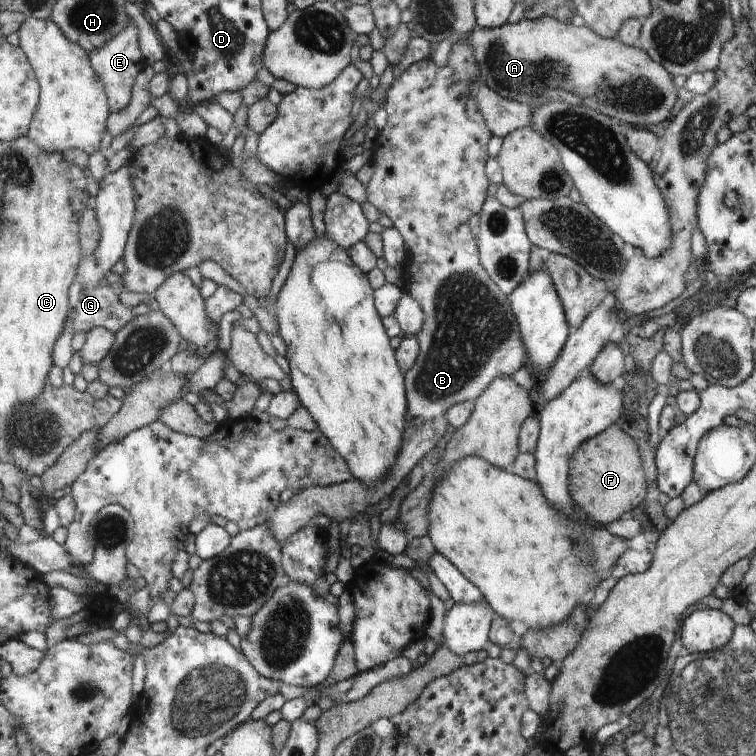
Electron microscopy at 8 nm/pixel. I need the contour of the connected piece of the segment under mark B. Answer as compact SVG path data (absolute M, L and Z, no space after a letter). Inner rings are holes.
M466 38L454 41L444 66L436 65L431 58L410 64L395 78L386 92L383 108L388 114L387 122L376 137L380 142L370 151L370 164L374 168L374 174L365 186L367 200L378 212L386 214L392 220L403 238L403 244L406 244L408 250L400 264L402 281L404 288L408 288L407 293L416 299L423 312L422 330L417 334L418 358L414 366L405 372L408 410L398 468L394 468L394 476L390 476L390 480L382 480L381 484L374 486L352 478L340 484L313 486L293 493L289 500L280 503L267 520L281 544L288 536L308 526L314 516L322 514L338 523L352 520L367 512L380 498L392 494L394 488L404 482L404 476L410 474L416 464L420 465L424 454L434 450L434 446L440 442L449 425L444 414L448 414L450 407L466 400L475 401L498 376L512 376L516 370L529 363L530 356L526 356L526 344L522 344L521 329L518 328L517 316L510 305L509 297L494 284L481 264L478 232L470 228L470 220L474 220L474 214L480 213L486 200L490 198L486 164L491 158L490 144L494 144L494 134L490 132L470 92L470 84L474 84L476 80L484 82L477 54Z

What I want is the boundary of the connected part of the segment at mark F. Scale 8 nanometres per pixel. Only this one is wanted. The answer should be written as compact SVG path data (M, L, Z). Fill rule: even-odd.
M617 423L592 439L582 443L573 454L571 462L571 493L587 520L606 528L614 521L629 515L644 498L646 484L638 458L637 442Z

